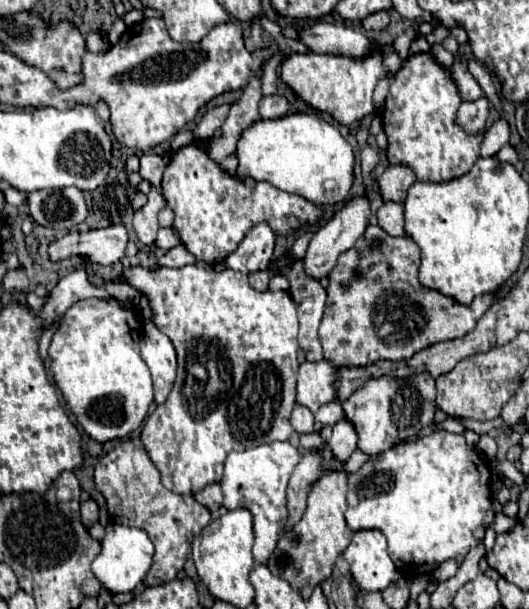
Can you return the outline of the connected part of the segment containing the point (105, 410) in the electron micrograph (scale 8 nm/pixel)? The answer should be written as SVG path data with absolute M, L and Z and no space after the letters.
M88 298L64 314L52 338L48 356L54 380L76 414L78 426L96 442L126 438L138 430L154 400L152 376L140 356L134 332L138 332L138 320L132 310L122 308L114 298Z

